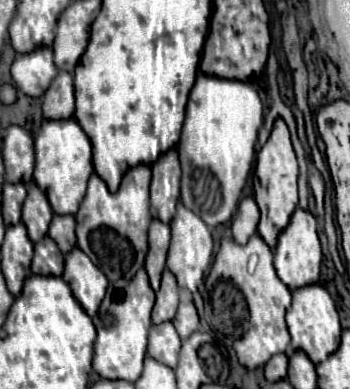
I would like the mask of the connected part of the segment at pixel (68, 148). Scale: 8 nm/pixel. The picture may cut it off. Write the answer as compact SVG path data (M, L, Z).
M42 120L34 138L36 168L34 182L46 192L50 206L56 214L76 214L84 200L92 168L92 146L76 120Z

